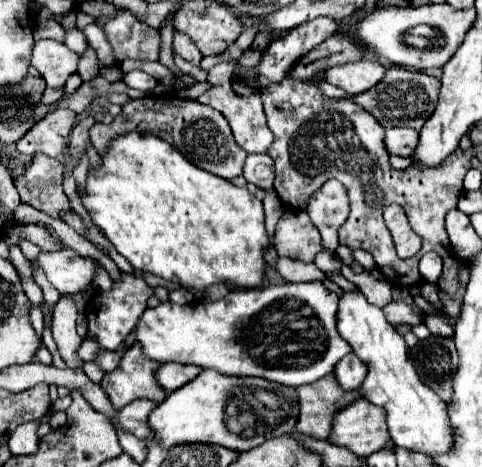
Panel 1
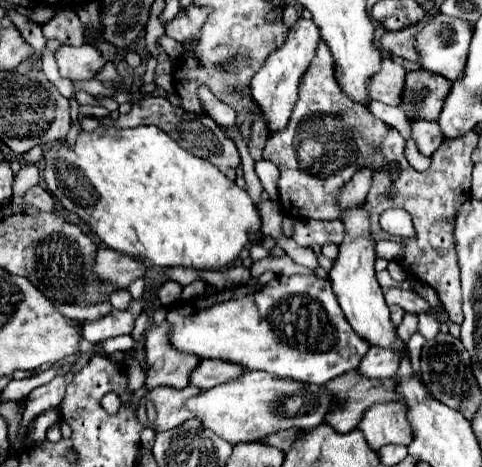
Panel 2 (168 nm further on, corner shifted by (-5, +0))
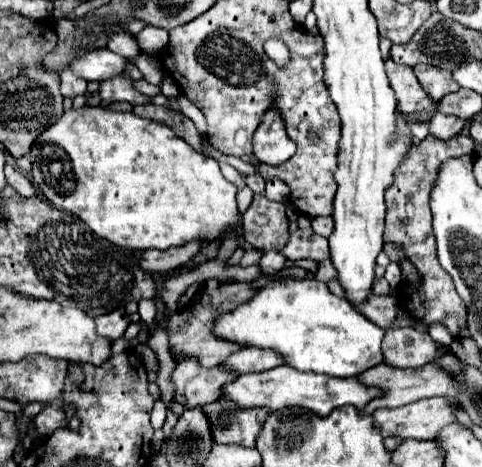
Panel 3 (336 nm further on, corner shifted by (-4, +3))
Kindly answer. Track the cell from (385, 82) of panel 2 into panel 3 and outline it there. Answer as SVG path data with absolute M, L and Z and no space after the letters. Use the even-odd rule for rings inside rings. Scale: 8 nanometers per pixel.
M393 60L385 62L387 68L387 76L389 76L389 84L395 90L397 96L397 106L401 112L411 114L411 112L435 112L439 102L433 102L431 96L427 96L427 92L423 92L423 88L419 86L413 68L403 66L403 64L395 64Z

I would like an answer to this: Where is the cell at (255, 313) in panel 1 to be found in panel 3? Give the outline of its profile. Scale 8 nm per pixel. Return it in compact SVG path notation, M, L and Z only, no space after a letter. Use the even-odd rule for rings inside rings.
M271 280L249 302L223 314L213 330L217 336L231 342L277 350L291 368L301 372L347 378L359 376L367 368L383 362L381 342L385 330L369 322L319 280Z

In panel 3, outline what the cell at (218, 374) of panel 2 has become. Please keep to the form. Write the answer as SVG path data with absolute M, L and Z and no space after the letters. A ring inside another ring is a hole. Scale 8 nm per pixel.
M243 348L235 354L231 354L225 360L225 368L237 370L237 374L247 374L247 372L261 372L261 370L271 370L277 366L283 366L285 360L271 350L265 348Z

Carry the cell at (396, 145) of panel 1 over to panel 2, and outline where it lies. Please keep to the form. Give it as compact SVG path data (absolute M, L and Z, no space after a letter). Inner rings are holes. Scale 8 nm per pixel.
M414 121L410 123L410 131L418 151L426 157L430 157L438 149L438 145L444 141L444 135L440 133L438 123L432 123L432 121Z

